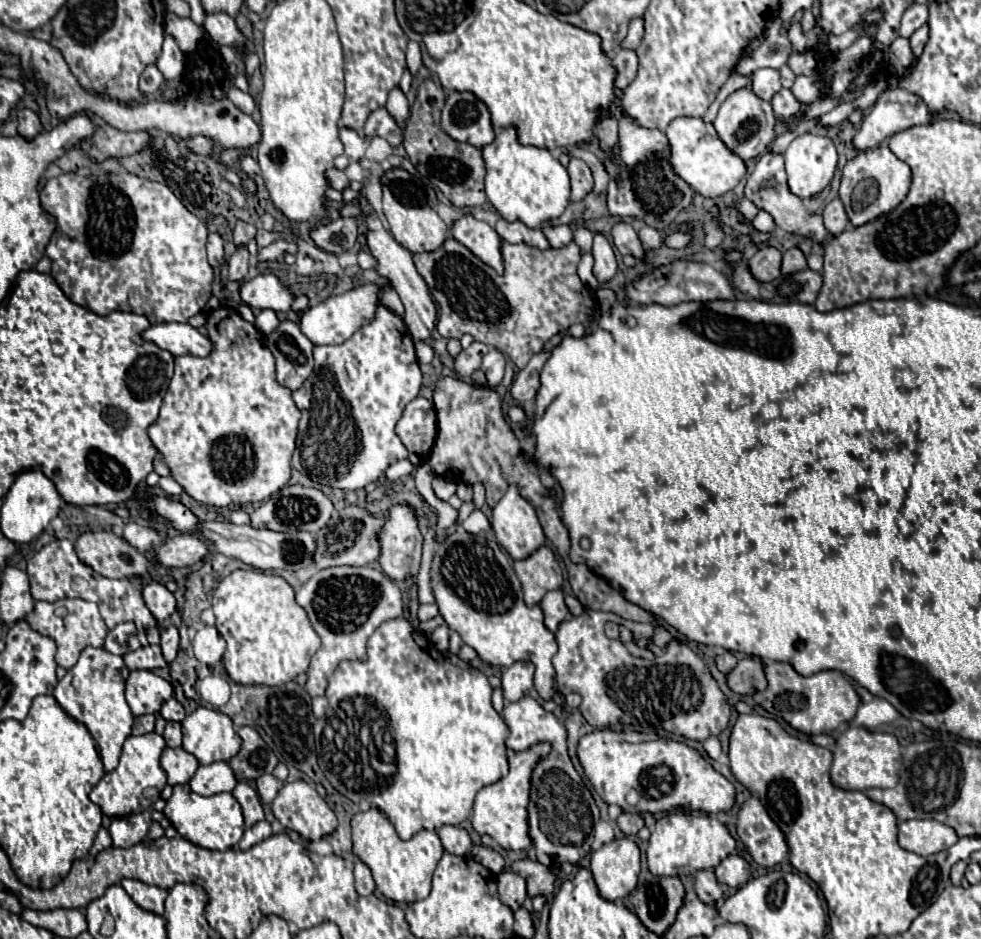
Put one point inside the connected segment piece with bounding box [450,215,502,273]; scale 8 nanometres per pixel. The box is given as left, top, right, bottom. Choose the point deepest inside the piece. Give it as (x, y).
(481, 239)

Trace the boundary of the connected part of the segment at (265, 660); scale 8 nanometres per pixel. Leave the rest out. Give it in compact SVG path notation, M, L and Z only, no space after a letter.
M242 569L230 573L214 589L212 611L216 629L226 641L224 669L238 685L284 685L306 673L310 657L318 651L318 635L280 575Z

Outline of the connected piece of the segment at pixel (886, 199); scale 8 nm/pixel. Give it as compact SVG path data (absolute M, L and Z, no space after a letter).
M878 145L874 149L858 153L842 169L840 199L854 227L864 225L866 221L872 221L878 215L888 213L890 209L896 209L898 203L906 197L908 189L910 189L910 167L904 161L900 161L888 149L888 145Z

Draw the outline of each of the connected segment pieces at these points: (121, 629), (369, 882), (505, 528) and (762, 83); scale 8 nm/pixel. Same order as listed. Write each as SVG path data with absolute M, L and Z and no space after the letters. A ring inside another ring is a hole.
M122 623L122 625L116 625L114 629L108 631L104 649L114 655L126 655L126 653L146 645L149 645L149 642L144 631L139 633L136 625Z
M354 859L354 887L358 895L370 895L376 889L370 869L360 859Z
M514 485L494 507L490 523L498 543L512 559L526 559L546 543L534 507L514 489Z
M770 67L758 69L758 71L752 75L752 89L754 89L754 93L758 93L758 97L770 101L772 95L782 89L778 69L770 69Z

